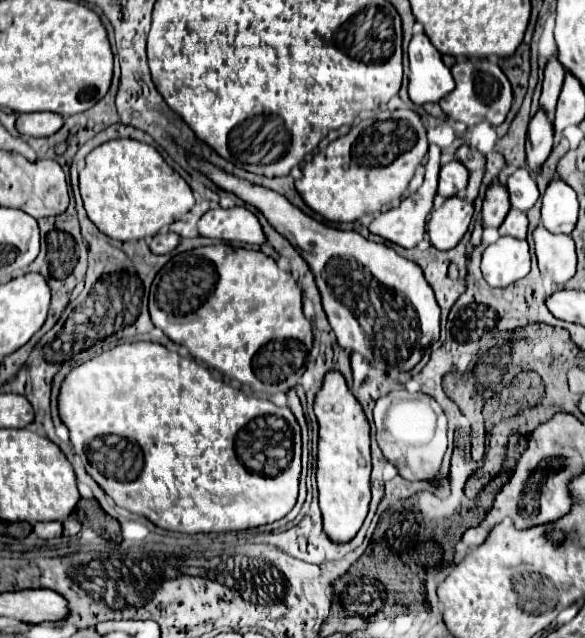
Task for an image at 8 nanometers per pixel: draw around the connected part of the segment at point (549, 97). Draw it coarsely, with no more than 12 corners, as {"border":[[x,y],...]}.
{"border":[[546,63],[540,107],[552,115],[562,89],[564,65]]}

